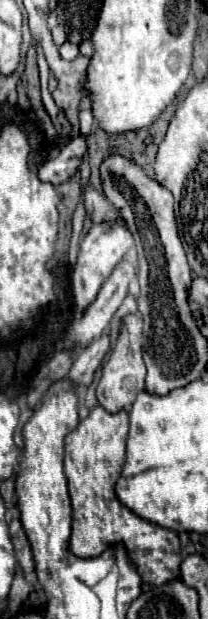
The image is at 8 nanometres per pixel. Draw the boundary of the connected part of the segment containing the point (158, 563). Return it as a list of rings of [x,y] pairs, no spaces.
[[[95,406],[91,414],[65,438],[65,476],[69,480],[69,494],[73,504],[73,528],[69,550],[79,558],[99,556],[113,544],[123,544],[131,562],[135,564],[143,582],[161,586],[179,578],[181,546],[173,530],[161,528],[139,518],[115,496],[115,482],[125,464],[125,442],[129,434],[129,416],[125,410],[117,414]]]

